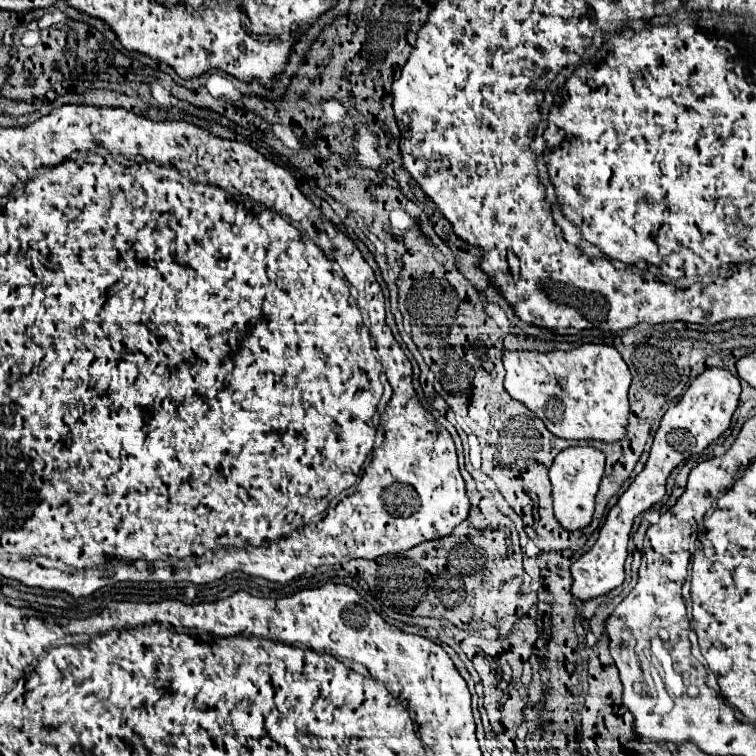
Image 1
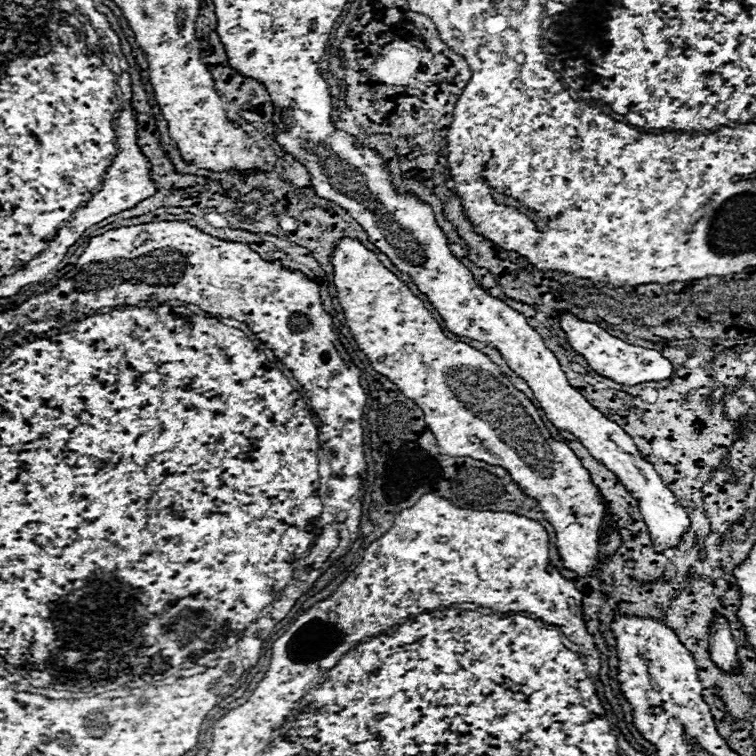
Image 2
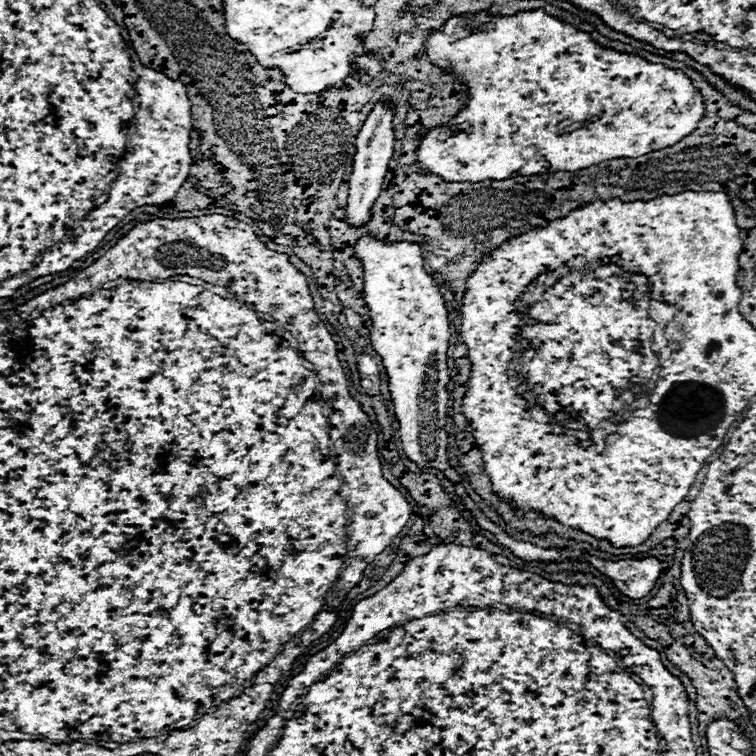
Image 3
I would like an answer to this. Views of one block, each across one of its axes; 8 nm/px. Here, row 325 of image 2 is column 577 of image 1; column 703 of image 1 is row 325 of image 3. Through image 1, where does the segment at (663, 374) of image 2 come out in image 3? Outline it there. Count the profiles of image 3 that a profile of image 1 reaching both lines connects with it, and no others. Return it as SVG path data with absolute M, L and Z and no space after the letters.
M360 236L354 256L364 266L364 300L370 308L370 340L382 356L388 384L400 422L400 438L406 456L420 468L438 468L456 482L456 470L448 464L448 344L450 322L444 294L424 270L420 244L386 244L374 236Z

